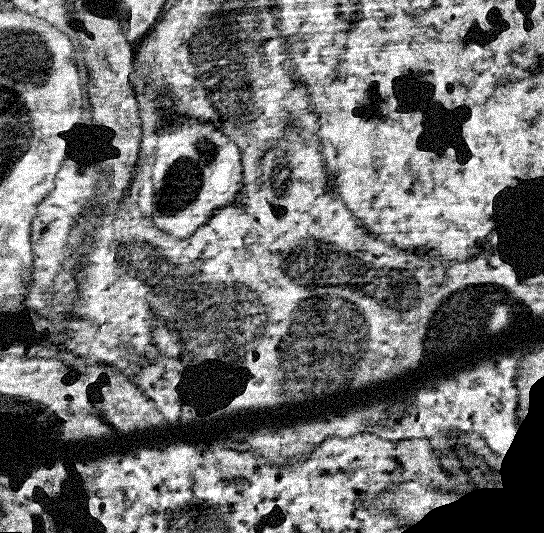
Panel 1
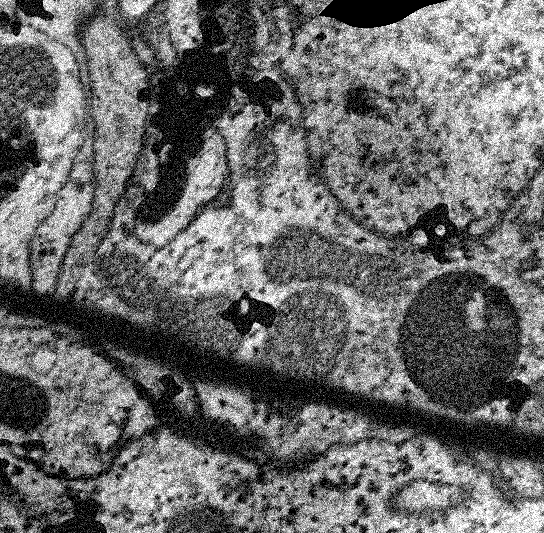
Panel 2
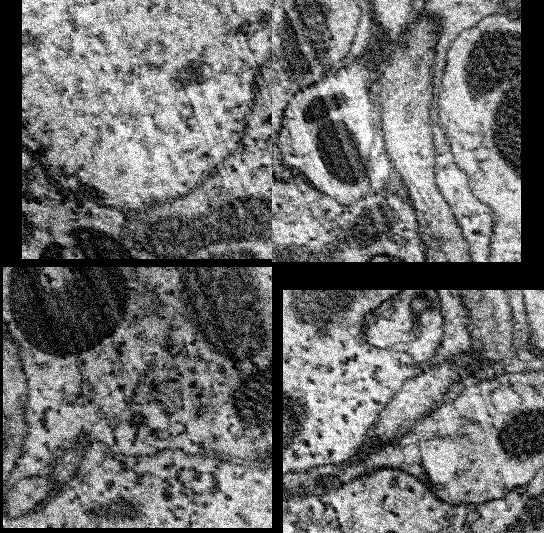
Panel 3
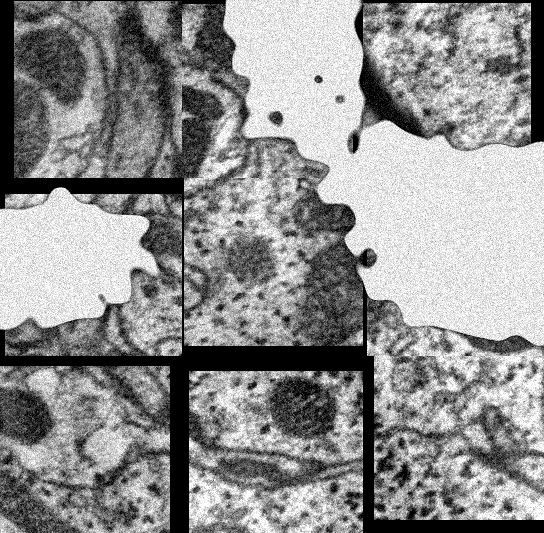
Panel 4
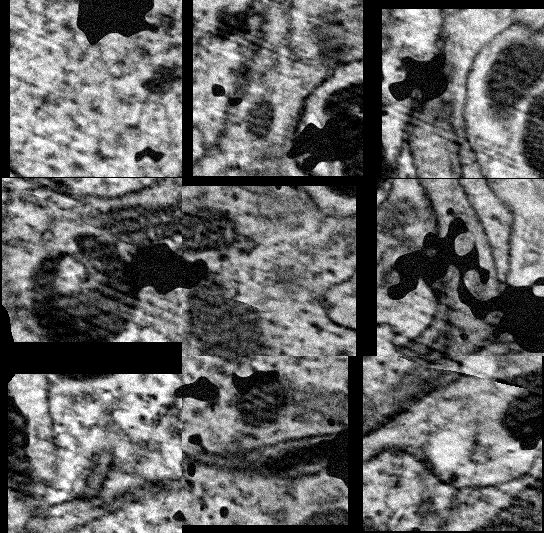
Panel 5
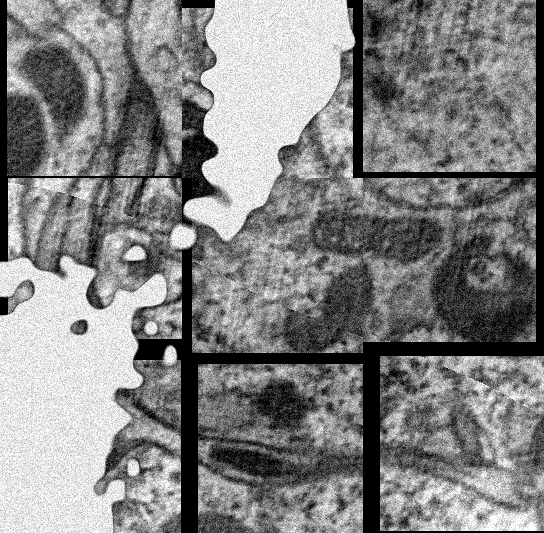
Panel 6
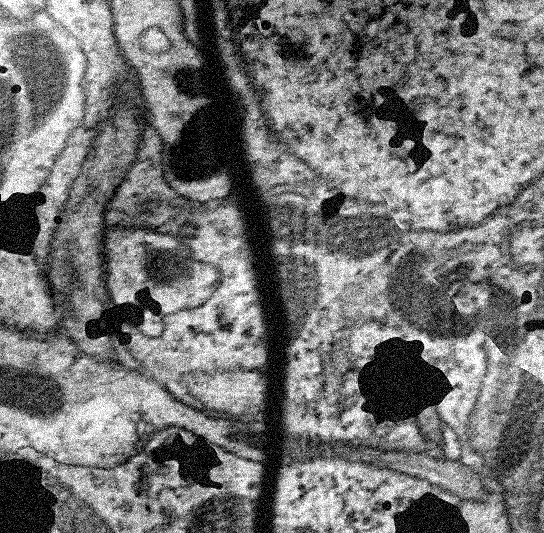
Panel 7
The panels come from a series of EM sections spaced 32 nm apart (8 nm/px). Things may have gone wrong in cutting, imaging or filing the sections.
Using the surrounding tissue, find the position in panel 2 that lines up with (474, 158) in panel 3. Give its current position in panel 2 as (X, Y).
(50, 178)

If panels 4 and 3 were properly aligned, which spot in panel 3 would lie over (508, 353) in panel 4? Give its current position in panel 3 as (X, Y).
(59, 355)

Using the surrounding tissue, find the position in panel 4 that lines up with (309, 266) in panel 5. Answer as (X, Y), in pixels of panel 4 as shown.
(225, 248)

